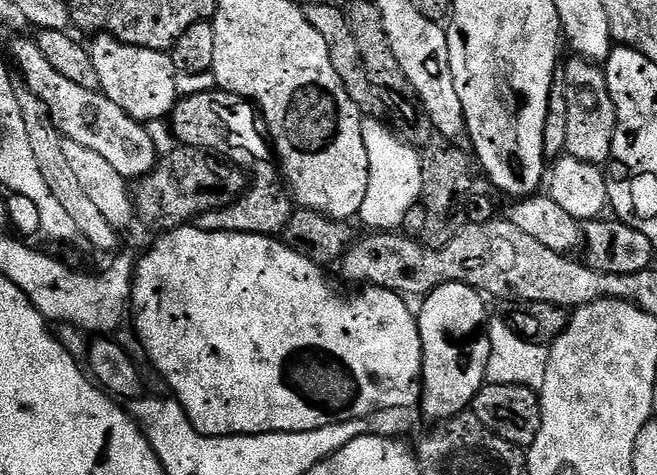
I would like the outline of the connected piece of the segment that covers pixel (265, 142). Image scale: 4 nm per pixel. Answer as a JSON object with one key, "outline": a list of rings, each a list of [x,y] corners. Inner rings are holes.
{"outline":[[[213,90],[177,99],[172,107],[172,132],[183,147],[202,148],[235,164],[250,181],[239,200],[228,208],[197,216],[194,224],[207,232],[241,232],[276,238],[290,222],[294,201],[289,189],[282,183],[269,137],[262,131],[262,120],[257,109],[251,103],[237,100],[233,92]]]}

